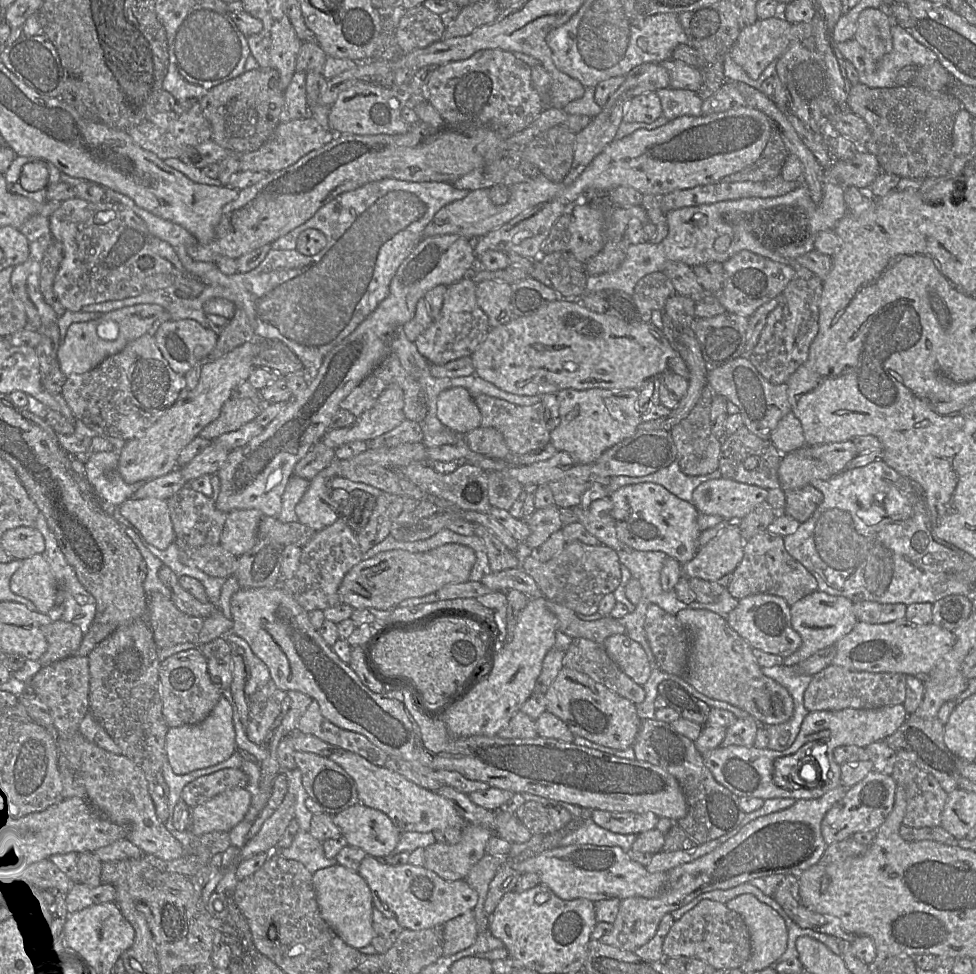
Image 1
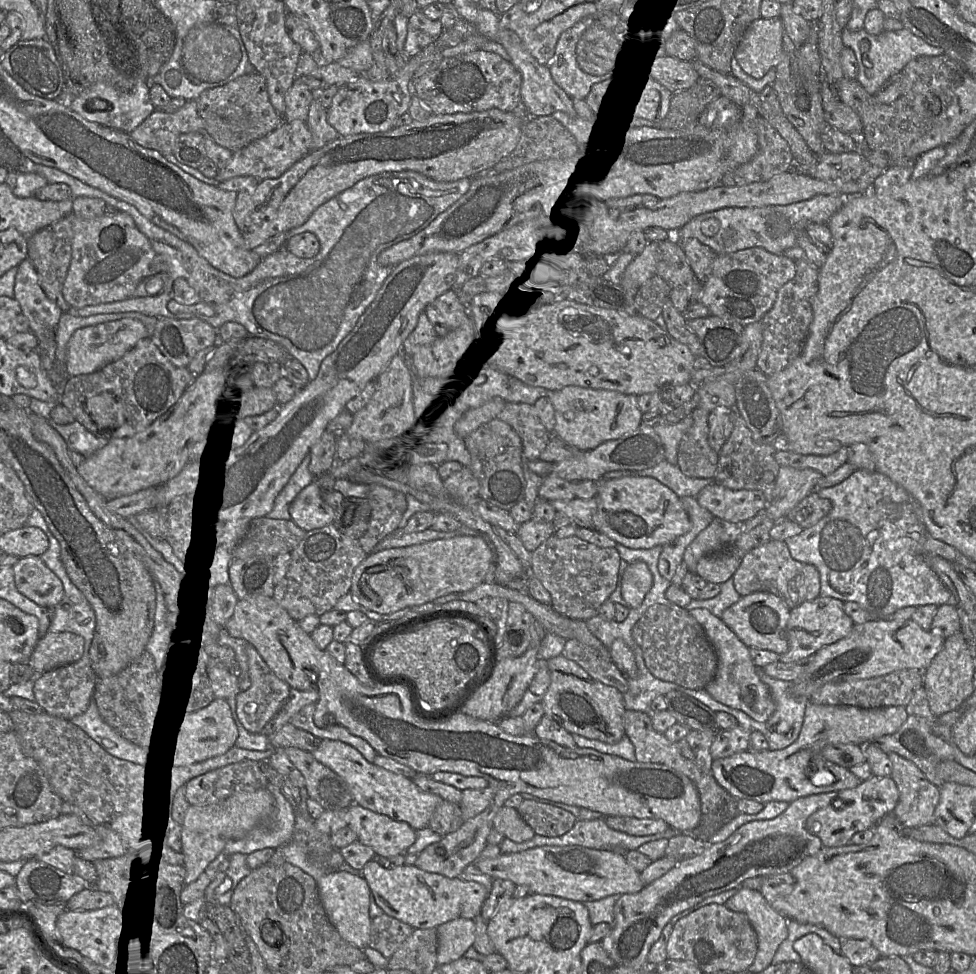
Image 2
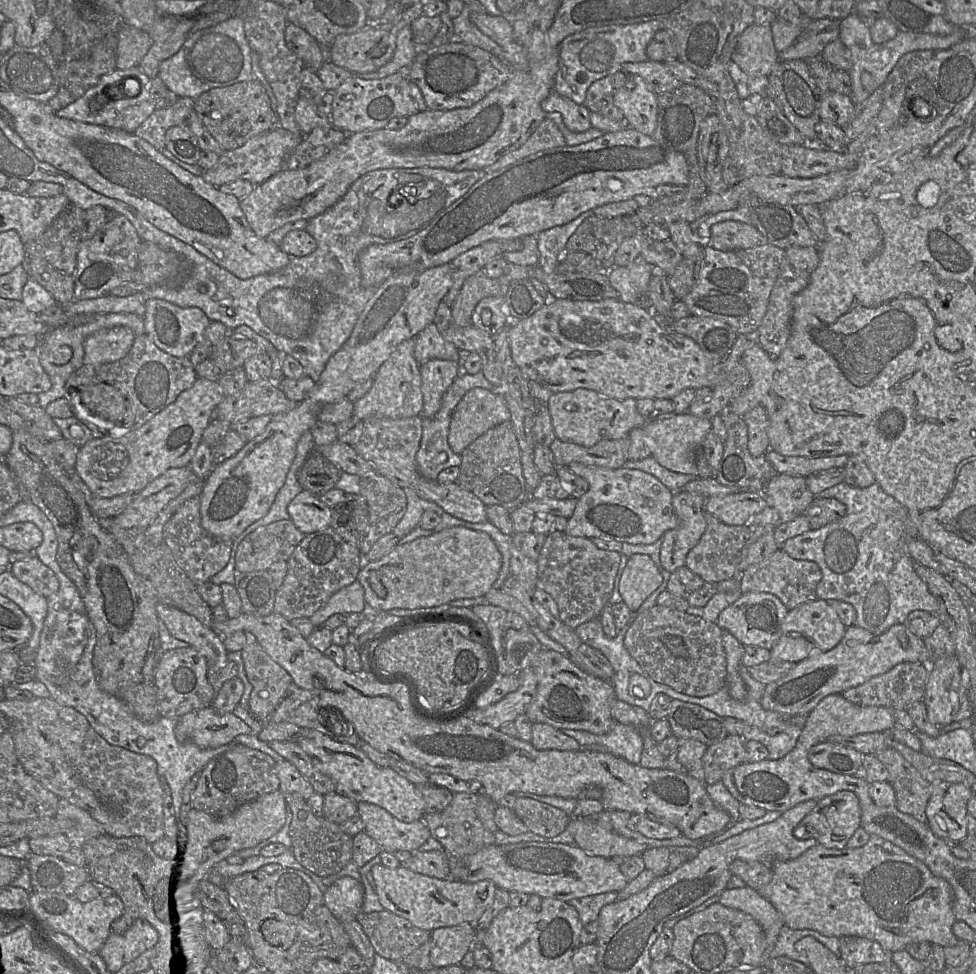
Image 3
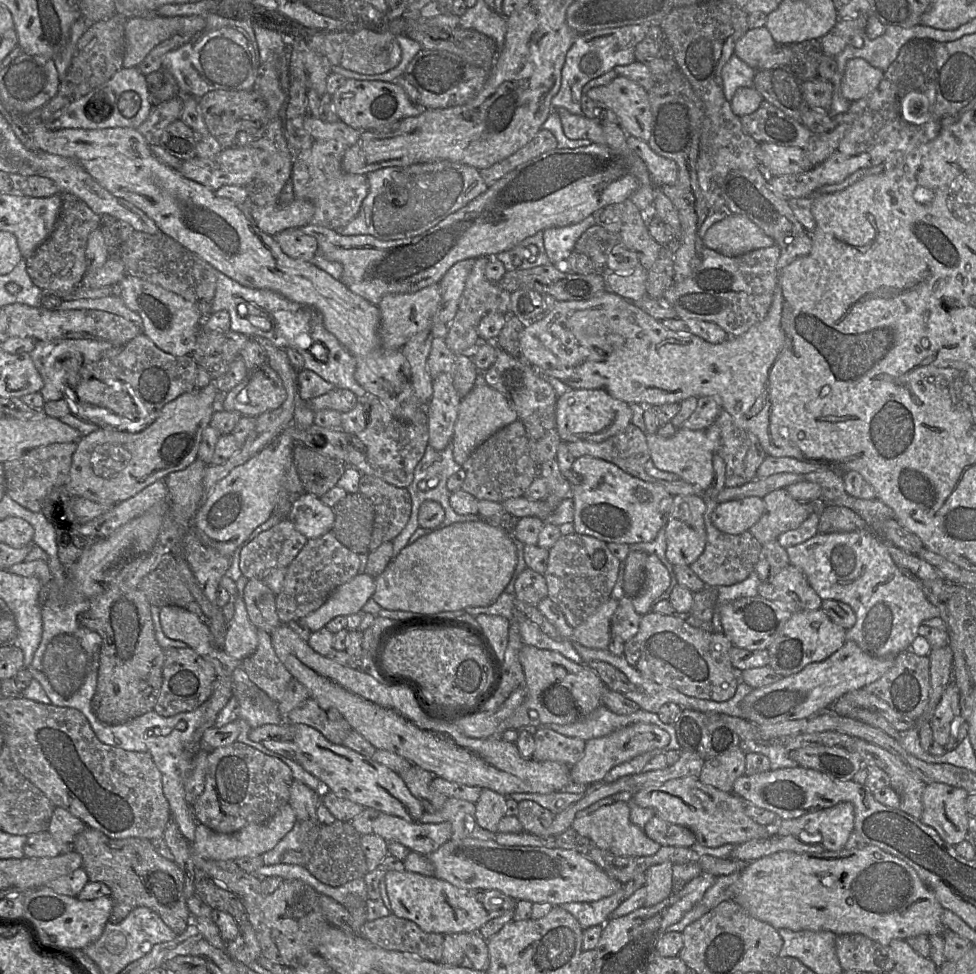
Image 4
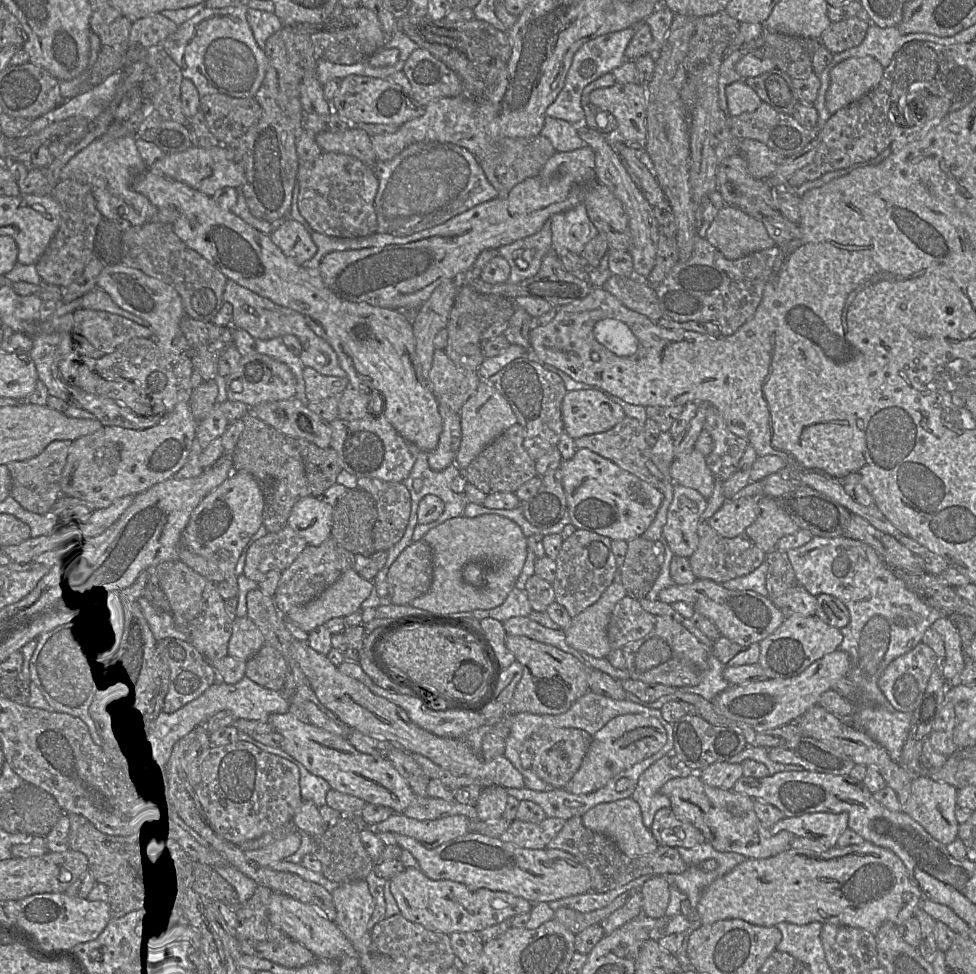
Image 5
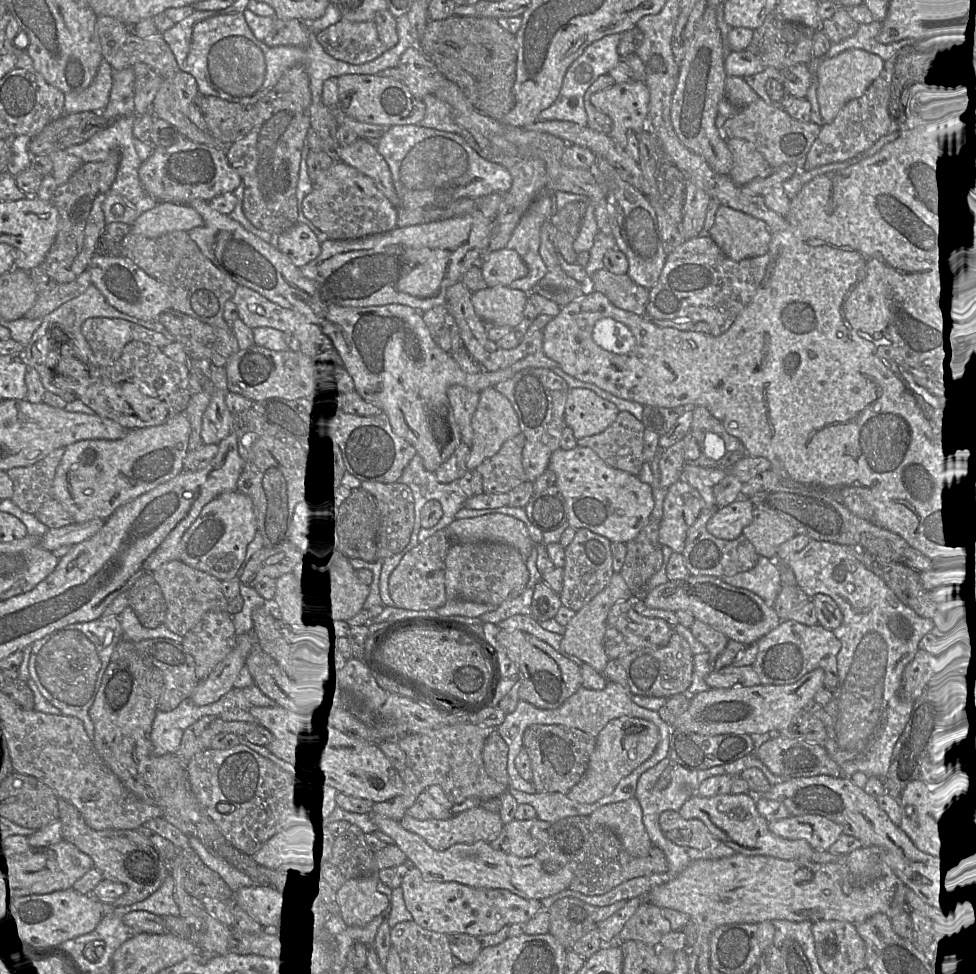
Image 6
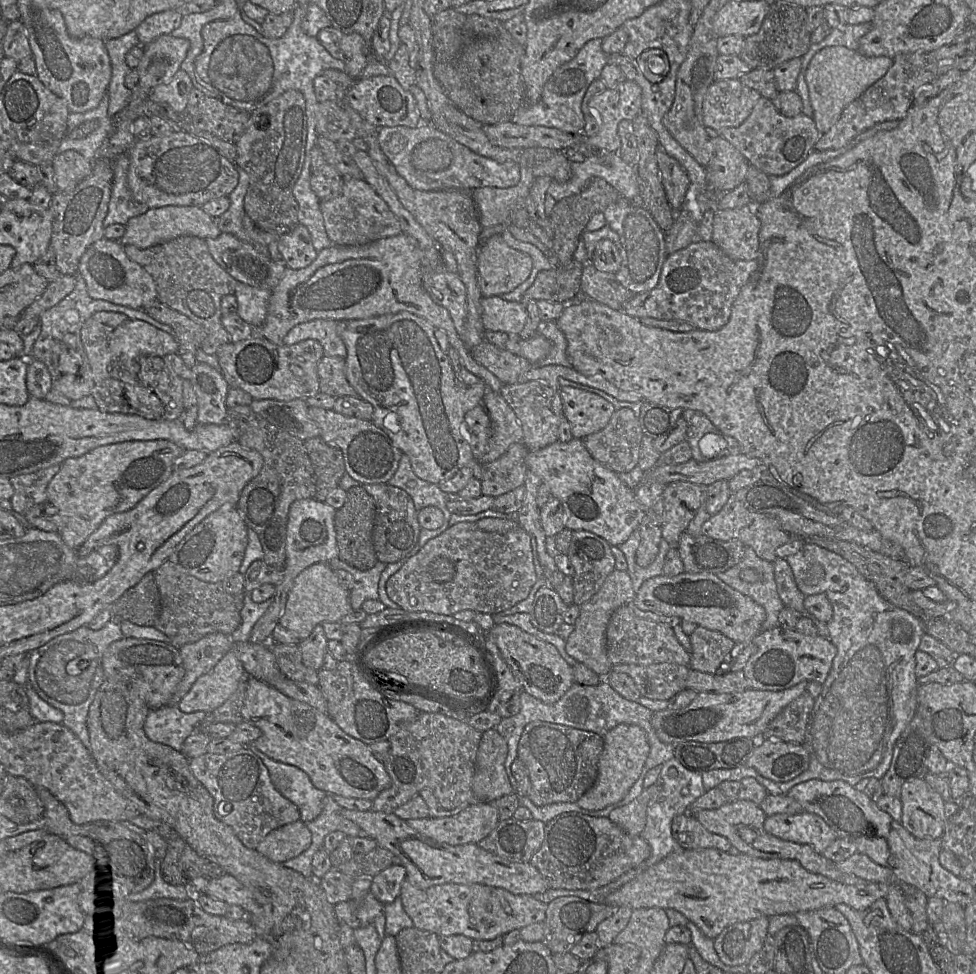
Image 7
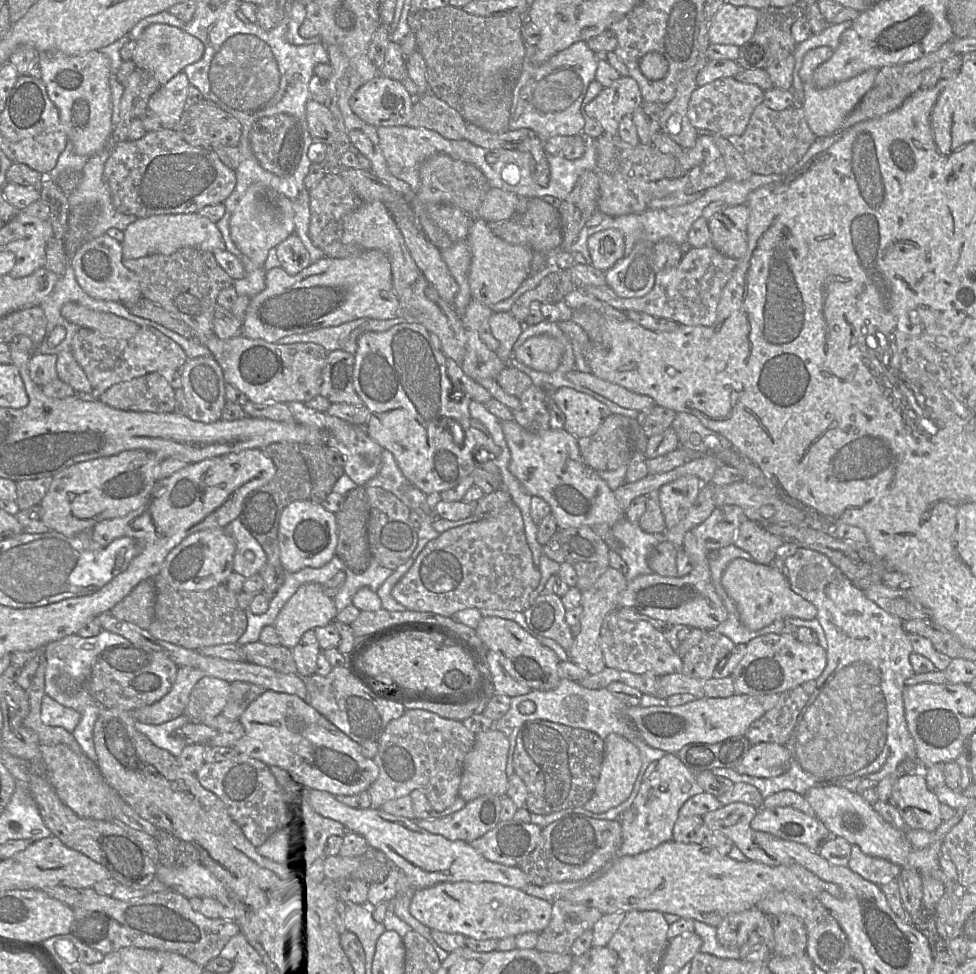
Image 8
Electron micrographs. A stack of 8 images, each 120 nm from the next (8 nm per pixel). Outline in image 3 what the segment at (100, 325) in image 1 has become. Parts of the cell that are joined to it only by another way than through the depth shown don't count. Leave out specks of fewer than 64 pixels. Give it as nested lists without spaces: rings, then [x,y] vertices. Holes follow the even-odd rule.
[[[123,326],[94,332],[84,341],[83,364],[105,364],[120,360],[131,349],[135,337],[130,328]]]

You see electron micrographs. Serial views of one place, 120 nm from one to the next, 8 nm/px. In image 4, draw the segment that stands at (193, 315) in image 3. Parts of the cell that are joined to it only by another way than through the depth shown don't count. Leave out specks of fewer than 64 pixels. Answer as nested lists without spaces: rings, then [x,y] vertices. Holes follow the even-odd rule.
[[[126,275],[112,288],[113,295],[120,297],[129,309],[140,315],[143,334],[159,349],[175,356],[191,355],[203,321],[193,303],[161,286],[131,275]]]

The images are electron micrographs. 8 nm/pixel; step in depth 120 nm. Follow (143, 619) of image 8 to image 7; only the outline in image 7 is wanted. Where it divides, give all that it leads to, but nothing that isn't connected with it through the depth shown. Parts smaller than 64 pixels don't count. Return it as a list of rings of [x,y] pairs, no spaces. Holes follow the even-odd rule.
[[[147,573],[112,607],[118,620],[128,620],[141,627],[154,627],[161,612],[161,597],[154,573]]]

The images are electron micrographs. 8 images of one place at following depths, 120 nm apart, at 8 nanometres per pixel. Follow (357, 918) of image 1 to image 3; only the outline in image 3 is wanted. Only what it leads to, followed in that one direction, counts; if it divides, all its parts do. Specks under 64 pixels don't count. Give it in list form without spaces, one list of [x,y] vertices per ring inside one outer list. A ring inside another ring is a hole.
[[[352,877],[337,879],[323,895],[327,907],[340,922],[351,921],[362,912],[364,888]]]

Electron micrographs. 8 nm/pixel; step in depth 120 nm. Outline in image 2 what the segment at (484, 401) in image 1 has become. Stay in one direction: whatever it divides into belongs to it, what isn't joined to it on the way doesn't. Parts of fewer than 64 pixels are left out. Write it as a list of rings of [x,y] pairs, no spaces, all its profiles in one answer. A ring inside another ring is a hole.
[[[507,402],[497,418],[510,425],[519,436],[523,458],[539,460],[552,434],[541,423],[534,405]]]

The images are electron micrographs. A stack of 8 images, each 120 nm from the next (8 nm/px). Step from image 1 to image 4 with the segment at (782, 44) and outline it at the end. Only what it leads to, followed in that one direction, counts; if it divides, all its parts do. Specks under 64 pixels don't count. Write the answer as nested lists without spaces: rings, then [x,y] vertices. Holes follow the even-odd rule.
[[[766,26],[748,29],[736,42],[734,55],[757,70],[761,58],[771,52],[776,45],[777,43],[774,41]]]

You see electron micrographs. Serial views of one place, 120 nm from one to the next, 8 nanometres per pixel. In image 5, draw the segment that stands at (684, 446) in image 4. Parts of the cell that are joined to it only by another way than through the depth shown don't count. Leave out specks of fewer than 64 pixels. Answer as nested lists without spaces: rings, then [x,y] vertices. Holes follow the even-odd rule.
[[[695,448],[673,460],[670,476],[676,484],[697,490],[706,500],[712,495],[715,476],[707,466],[706,457]]]

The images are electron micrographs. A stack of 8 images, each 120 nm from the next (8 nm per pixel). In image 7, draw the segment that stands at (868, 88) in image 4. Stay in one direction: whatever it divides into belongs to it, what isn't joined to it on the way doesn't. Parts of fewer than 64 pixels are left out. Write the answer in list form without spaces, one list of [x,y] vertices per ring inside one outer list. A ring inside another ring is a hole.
[[[830,46],[817,52],[805,72],[813,120],[821,134],[827,133],[839,120],[843,110],[881,79],[894,61],[885,56],[867,57],[843,46]]]

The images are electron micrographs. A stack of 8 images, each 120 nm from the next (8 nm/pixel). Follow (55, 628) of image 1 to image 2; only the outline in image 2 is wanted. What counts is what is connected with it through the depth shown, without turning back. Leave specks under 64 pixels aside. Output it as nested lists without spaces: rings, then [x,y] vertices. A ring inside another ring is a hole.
[[[47,632],[38,640],[28,663],[36,675],[77,662],[83,655],[84,639],[71,632]]]

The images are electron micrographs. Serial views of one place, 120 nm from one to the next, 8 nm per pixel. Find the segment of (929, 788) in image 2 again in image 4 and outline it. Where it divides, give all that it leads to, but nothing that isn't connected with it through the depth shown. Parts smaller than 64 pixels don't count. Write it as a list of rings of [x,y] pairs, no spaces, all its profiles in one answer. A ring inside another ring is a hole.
[[[853,738],[852,752],[863,762],[863,767],[876,765],[885,771],[890,778],[890,785],[898,794],[899,809],[920,820],[923,811],[922,794],[927,785],[903,761],[888,750]]]

